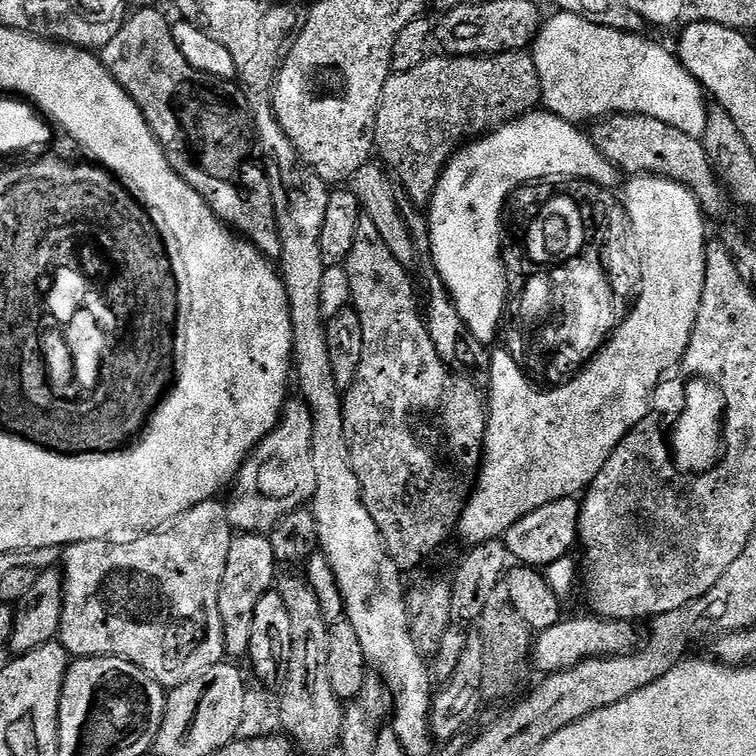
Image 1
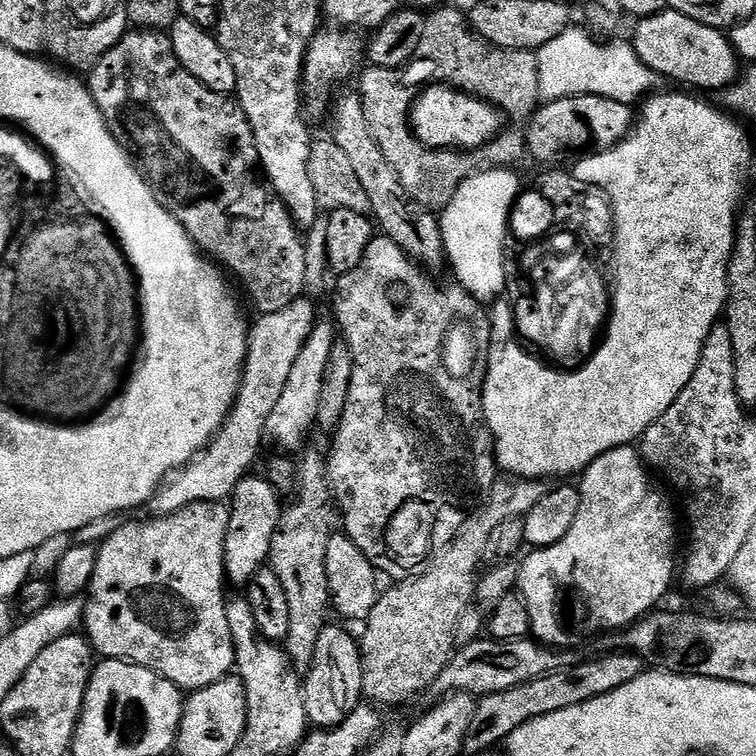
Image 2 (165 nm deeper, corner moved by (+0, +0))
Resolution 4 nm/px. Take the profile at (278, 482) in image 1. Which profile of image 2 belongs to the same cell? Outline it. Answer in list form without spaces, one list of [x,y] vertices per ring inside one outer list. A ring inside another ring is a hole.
[[[317,323],[312,329],[310,338],[302,348],[302,354],[294,362],[293,369],[290,370],[290,378],[286,378],[286,387],[282,389],[274,411],[270,413],[270,418],[266,421],[265,437],[269,441],[273,440],[277,444],[277,449],[288,454],[296,454],[305,447],[312,428],[317,427],[318,401],[322,395],[322,378],[326,378],[326,362],[330,362],[330,350],[338,342],[338,328],[335,323]]]

